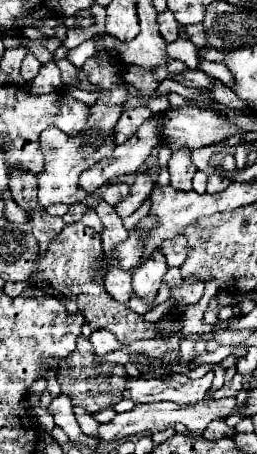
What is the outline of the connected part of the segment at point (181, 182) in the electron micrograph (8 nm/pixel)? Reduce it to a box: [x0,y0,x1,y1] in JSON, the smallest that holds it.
[168,150,196,192]

